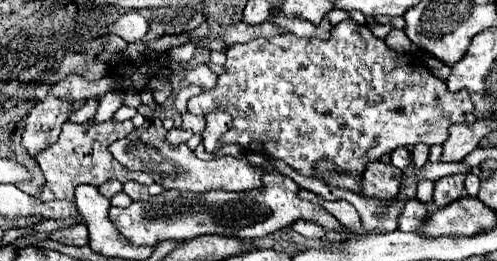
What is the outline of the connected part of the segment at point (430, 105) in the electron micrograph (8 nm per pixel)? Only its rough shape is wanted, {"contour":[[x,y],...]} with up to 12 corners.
{"contour":[[355,20],[229,46],[223,144],[359,176],[477,120]]}

